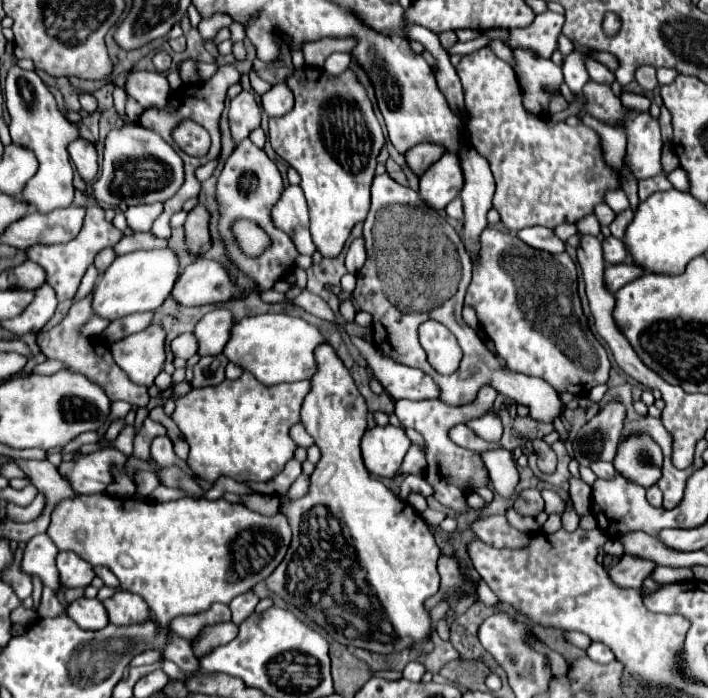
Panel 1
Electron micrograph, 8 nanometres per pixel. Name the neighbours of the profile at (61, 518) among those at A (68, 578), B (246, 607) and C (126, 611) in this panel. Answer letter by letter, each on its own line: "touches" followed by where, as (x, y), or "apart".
A: touches (79, 555)
B: touches (238, 594)
C: touches (140, 596)

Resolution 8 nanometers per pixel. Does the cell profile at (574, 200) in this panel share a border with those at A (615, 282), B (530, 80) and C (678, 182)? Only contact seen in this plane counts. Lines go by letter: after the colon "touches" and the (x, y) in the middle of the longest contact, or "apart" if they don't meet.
A: apart
B: touches (522, 97)
C: apart

